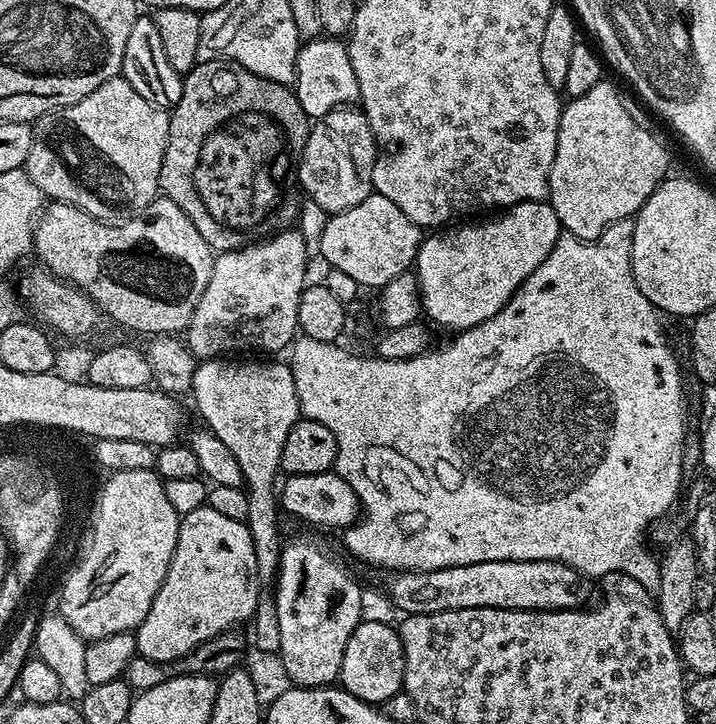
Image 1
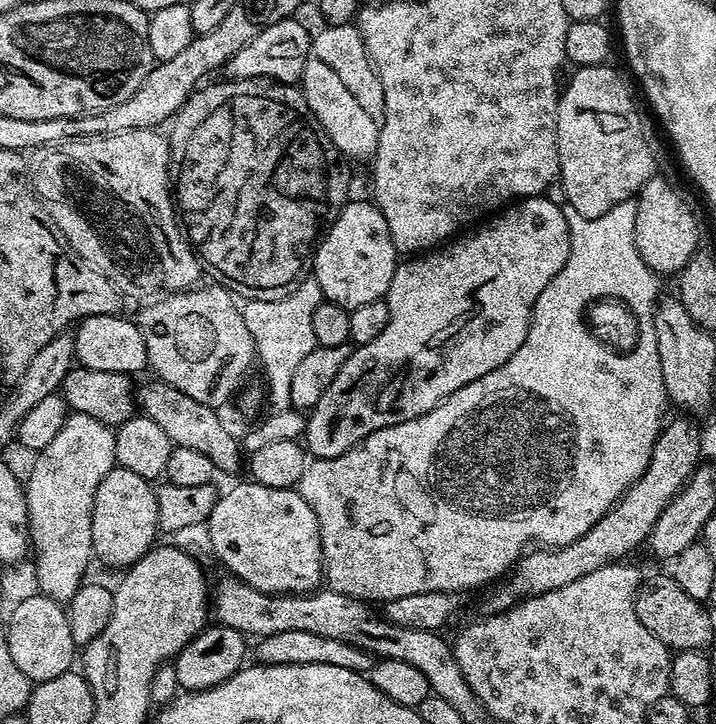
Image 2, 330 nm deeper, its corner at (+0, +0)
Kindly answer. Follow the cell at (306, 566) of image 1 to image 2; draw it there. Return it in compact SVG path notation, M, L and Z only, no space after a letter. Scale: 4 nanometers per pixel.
M258 482L236 484L217 499L206 521L208 540L216 556L237 580L245 580L263 592L273 594L303 594L315 592L325 579L324 547L320 541L320 523L312 507L296 488L271 488Z

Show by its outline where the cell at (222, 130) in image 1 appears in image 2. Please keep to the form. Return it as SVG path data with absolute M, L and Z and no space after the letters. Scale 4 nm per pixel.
M228 78L225 84L212 83L208 82L197 88L170 121L172 133L167 133L166 139L170 153L170 172L174 177L174 204L182 217L182 224L186 229L186 236L191 247L207 267L209 264L218 275L225 276L229 280L227 281L229 285L237 284L240 288L249 288L246 294L248 300L273 302L290 294L293 286L299 284L313 271L314 249L322 233L335 220L340 209L349 199L348 176L340 165L342 163L340 153L332 145L328 135L320 128L320 123L316 121L316 116L310 110L303 91L299 87L267 78L254 80Z

